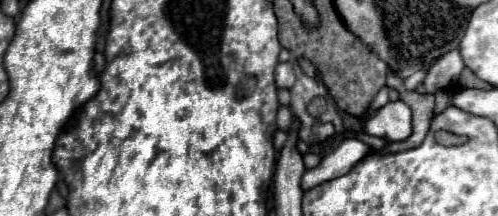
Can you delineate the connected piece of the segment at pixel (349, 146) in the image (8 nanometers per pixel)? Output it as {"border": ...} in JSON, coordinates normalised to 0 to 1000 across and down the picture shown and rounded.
{"border":[[[715,639],[691,648],[671,704],[651,722],[635,778],[610,796],[610,815],[606,815],[606,880],[622,880],[622,870],[631,870],[631,861],[639,861],[639,852],[647,852],[655,833],[691,815],[739,704],[743,704],[743,685],[731,657],[723,657]]]}

